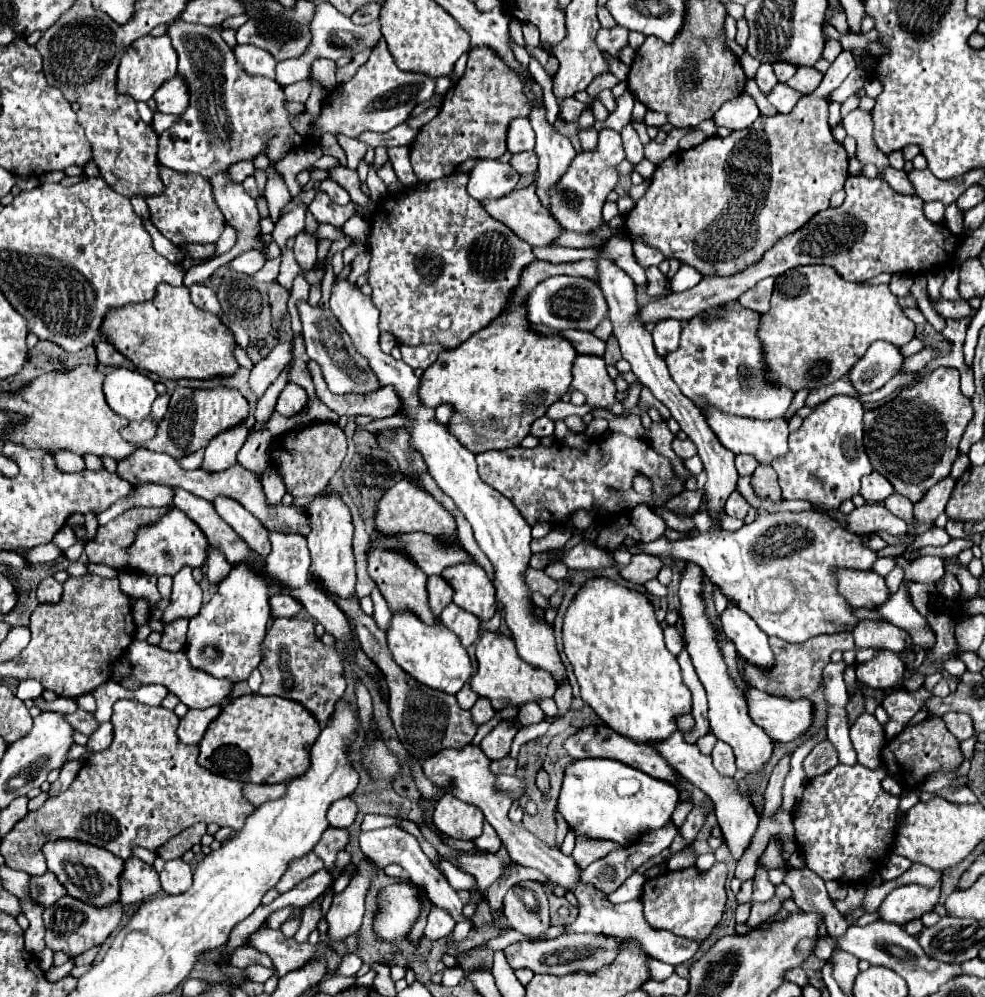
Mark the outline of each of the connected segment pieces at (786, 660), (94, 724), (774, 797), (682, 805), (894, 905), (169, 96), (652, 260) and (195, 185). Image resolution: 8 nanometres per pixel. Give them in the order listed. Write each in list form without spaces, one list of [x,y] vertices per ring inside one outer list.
[[[820,634],[818,638],[808,638],[806,642],[790,644],[770,636],[770,648],[776,658],[776,664],[770,670],[758,670],[754,664],[748,664],[744,658],[740,658],[740,662],[744,664],[744,676],[748,678],[748,684],[758,690],[768,690],[768,694],[782,698],[808,698],[816,690],[822,690],[824,686],[822,670],[830,664],[832,652],[852,650],[854,638],[852,634]]]
[[[80,708],[75,714],[63,715],[65,720],[70,723],[76,730],[82,732],[86,736],[90,736],[100,724],[94,718],[93,713],[88,713]]]
[[[784,756],[784,758],[776,764],[776,768],[774,768],[774,772],[772,772],[772,776],[770,776],[768,790],[766,790],[766,794],[764,794],[762,816],[772,818],[772,816],[778,812],[778,808],[780,808],[780,804],[782,804],[782,792],[780,792],[780,790],[782,790],[782,782],[784,782],[788,770],[790,770],[790,756]]]
[[[678,801],[677,806],[671,816],[671,820],[680,828],[684,821],[686,820],[688,814],[693,809],[693,804],[691,802]]]
[[[940,882],[934,888],[924,888],[918,884],[906,884],[892,890],[878,908],[878,916],[884,922],[900,924],[920,918],[924,912],[930,912],[934,904],[938,904],[940,896]]]
[[[176,74],[174,78],[170,78],[170,82],[164,82],[158,88],[158,94],[154,94],[154,100],[160,112],[184,114],[186,106],[190,104],[190,90],[186,86],[186,80],[180,78],[180,74]]]
[[[632,238],[634,244],[634,256],[638,260],[638,264],[642,266],[650,266],[650,264],[660,264],[662,260],[666,260],[666,256],[662,256],[660,250],[654,250],[652,246],[646,246],[646,242],[642,238]]]
[[[160,164],[160,180],[164,184],[164,192],[158,196],[146,196],[146,204],[150,210],[150,220],[154,226],[176,246],[194,244],[194,242],[216,242],[226,226],[222,212],[218,210],[212,186],[200,174],[178,174]]]

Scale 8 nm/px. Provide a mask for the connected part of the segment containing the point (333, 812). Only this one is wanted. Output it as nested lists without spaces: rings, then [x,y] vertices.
[[[342,798],[328,808],[328,822],[334,828],[348,828],[358,814],[358,808],[352,798]]]

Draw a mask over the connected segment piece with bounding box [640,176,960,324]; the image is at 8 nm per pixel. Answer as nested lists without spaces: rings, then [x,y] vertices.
[[[848,176],[844,190],[846,200],[842,206],[826,208],[814,214],[806,226],[778,240],[776,246],[762,256],[762,262],[750,266],[750,270],[722,278],[704,276],[700,284],[690,290],[656,298],[640,308],[642,322],[648,324],[676,318],[684,324],[704,310],[712,310],[714,306],[738,300],[742,292],[750,290],[762,278],[780,276],[786,270],[802,264],[832,266],[844,280],[850,282],[866,282],[882,272],[924,274],[930,270],[946,270],[948,266],[956,266],[956,252],[960,248],[958,236],[950,232],[944,222],[930,222],[924,218],[922,198],[916,194],[898,194],[888,186],[886,180],[866,176]]]

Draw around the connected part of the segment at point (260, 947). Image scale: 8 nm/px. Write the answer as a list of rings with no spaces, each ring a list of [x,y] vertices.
[[[260,928],[260,930],[252,932],[246,938],[246,944],[256,948],[262,954],[268,954],[280,976],[284,976],[296,968],[302,968],[314,956],[320,956],[320,958],[324,956],[328,960],[328,972],[334,972],[342,958],[340,952],[328,950],[322,942],[316,946],[312,946],[308,942],[298,944],[294,938],[286,938],[280,930],[272,930],[272,928]]]

